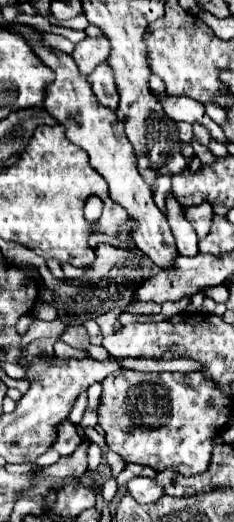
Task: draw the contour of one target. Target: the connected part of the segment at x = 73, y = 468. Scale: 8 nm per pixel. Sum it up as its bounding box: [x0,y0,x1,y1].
[40,436,90,478]

